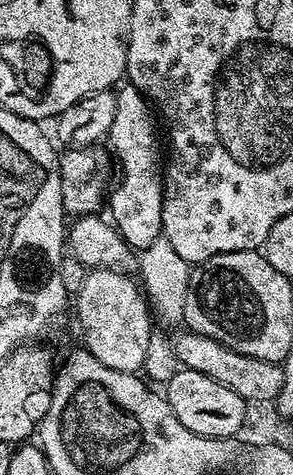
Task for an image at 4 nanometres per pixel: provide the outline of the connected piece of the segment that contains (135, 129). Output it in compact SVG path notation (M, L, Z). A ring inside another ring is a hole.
M123 86L115 91L117 114L113 117L109 136L110 150L117 160L117 178L109 191L109 207L111 203L109 219L119 231L119 236L127 242L128 247L142 249L157 241L163 234L161 209L165 155L164 152L159 152L161 131L155 128L157 115L152 104L135 87Z

